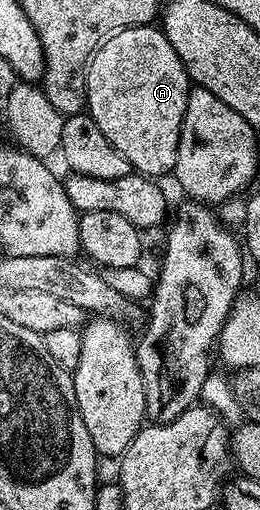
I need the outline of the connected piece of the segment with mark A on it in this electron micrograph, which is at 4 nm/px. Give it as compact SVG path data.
M156 24L113 33L90 57L85 71L88 116L99 123L99 131L111 139L130 166L150 179L161 179L173 168L190 88L175 47Z

